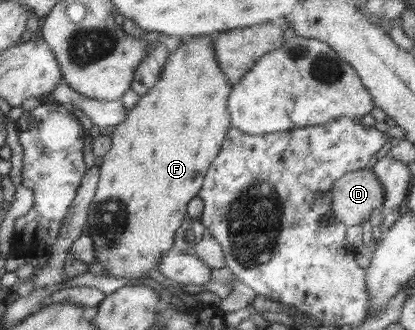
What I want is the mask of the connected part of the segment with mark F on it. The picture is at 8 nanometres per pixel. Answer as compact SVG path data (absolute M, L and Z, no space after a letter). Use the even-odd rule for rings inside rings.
M190 38L189 42L182 42L169 56L167 64L164 65L163 74L151 88L149 94L142 96L138 103L127 113L126 119L115 127L111 133L111 148L101 157L101 178L98 182L98 191L94 196L89 209L88 230L95 241L96 260L95 262L104 266L106 275L127 277L129 280L141 280L143 274L156 270L160 258L168 253L168 250L175 248L176 232L180 229L183 221L188 216L188 204L198 196L208 171L216 161L217 155L221 152L224 142L228 140L228 132L232 127L232 118L229 112L229 98L232 94L232 84L229 84L227 75L223 74L219 62L217 62L213 42L208 38L195 40Z

